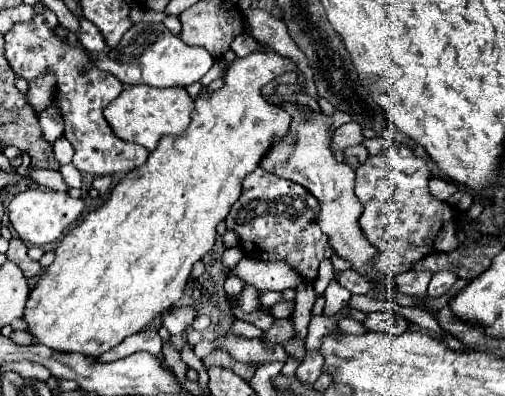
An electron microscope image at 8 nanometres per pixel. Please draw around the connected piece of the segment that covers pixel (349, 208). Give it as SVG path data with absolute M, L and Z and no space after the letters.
M283 102L281 108L291 114L291 126L285 138L279 138L273 144L273 150L261 158L261 168L267 172L277 174L279 178L287 178L295 184L301 184L307 188L317 200L319 200L319 228L323 234L329 236L329 244L335 250L337 256L345 258L351 262L351 270L365 274L367 278L373 278L373 282L379 282L381 288L395 288L395 280L391 276L381 274L379 270L373 268L373 260L377 256L377 250L369 240L365 238L361 226L359 226L359 216L361 216L361 202L355 196L355 168L351 168L345 162L337 162L335 154L331 151L331 141L333 135L331 130L339 128L341 124L349 122L349 114L345 112L333 112L332 116L325 114L311 114L308 117L303 115L303 108L291 102Z

